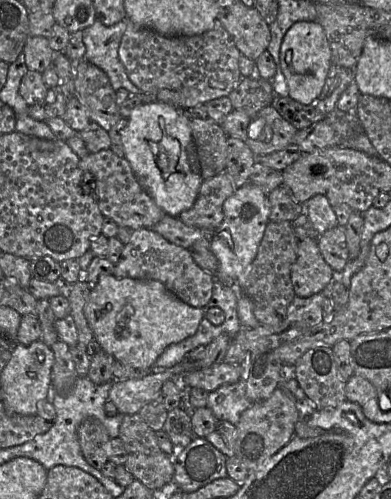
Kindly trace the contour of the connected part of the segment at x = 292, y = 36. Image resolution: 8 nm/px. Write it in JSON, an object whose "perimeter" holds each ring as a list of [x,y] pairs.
{"perimeter":[[[299,21],[288,29],[280,46],[277,63],[278,72],[287,87],[287,96],[304,105],[311,104],[319,98],[331,64],[332,53],[329,43],[318,22]]]}

